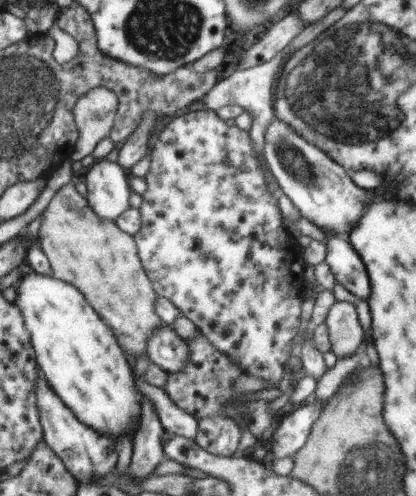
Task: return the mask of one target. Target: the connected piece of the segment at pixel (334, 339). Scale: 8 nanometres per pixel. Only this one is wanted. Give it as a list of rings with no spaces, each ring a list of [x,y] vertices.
[[[336,300],[328,311],[325,323],[332,344],[331,351],[338,359],[352,356],[365,340],[356,307],[350,302]]]

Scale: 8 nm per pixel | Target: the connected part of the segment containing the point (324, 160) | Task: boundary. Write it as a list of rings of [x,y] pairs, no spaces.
[[[275,118],[270,122],[262,152],[267,169],[274,175],[281,193],[290,198],[301,216],[308,218],[324,233],[349,236],[374,202],[374,190],[356,186],[343,165],[300,136],[283,120]]]

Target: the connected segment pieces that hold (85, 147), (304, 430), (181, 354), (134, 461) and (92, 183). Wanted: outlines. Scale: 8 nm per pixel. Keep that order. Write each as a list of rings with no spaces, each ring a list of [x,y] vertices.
[[[96,87],[79,99],[73,112],[80,138],[72,151],[71,160],[82,160],[94,152],[98,142],[108,138],[118,116],[119,98],[112,89]]]
[[[309,401],[291,408],[276,429],[275,439],[270,442],[274,458],[293,457],[308,440],[313,422],[320,416],[324,402]]]
[[[165,325],[151,338],[148,343],[148,357],[166,373],[178,374],[190,360],[190,350],[185,340],[182,340],[173,327]]]
[[[143,396],[143,418],[136,434],[132,436],[133,454],[127,468],[128,476],[134,480],[144,480],[166,459],[161,441],[164,431],[154,404]]]
[[[100,159],[90,166],[86,175],[87,200],[94,211],[104,220],[115,222],[128,204],[130,186],[126,172],[118,163]]]

